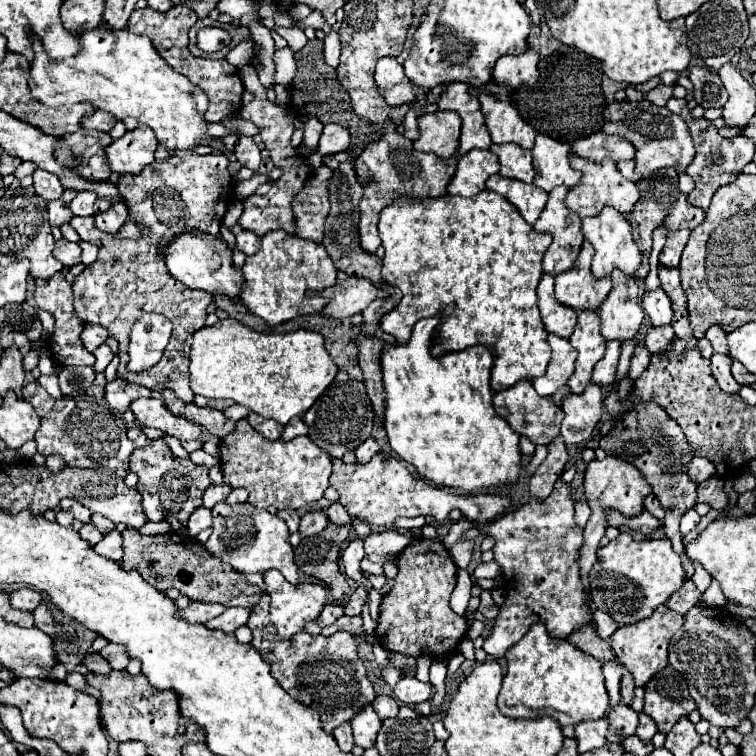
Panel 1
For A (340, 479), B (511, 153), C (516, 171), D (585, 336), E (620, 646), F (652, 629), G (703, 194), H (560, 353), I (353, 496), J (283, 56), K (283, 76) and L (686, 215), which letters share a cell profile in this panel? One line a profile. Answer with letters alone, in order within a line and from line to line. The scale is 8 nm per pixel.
A I
B C
D
E F
G
H
J K
L

